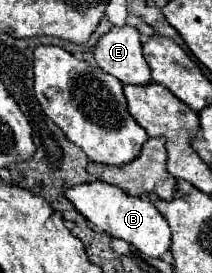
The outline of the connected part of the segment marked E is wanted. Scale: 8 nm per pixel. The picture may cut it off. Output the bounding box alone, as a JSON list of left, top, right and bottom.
[96,26,150,84]

